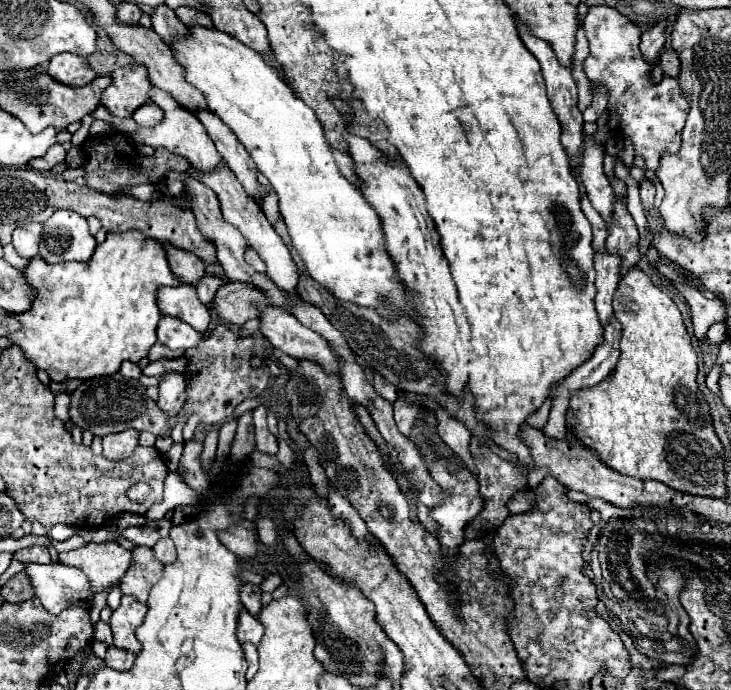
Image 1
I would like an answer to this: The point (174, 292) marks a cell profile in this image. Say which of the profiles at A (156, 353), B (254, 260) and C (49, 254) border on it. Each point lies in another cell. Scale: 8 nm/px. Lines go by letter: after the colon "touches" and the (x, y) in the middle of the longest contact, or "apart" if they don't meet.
A: apart
B: apart
C: apart

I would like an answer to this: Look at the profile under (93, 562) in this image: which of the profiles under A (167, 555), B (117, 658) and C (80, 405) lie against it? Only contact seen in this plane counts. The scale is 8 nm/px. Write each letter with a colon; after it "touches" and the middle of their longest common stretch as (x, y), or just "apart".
A: apart
B: apart
C: apart

